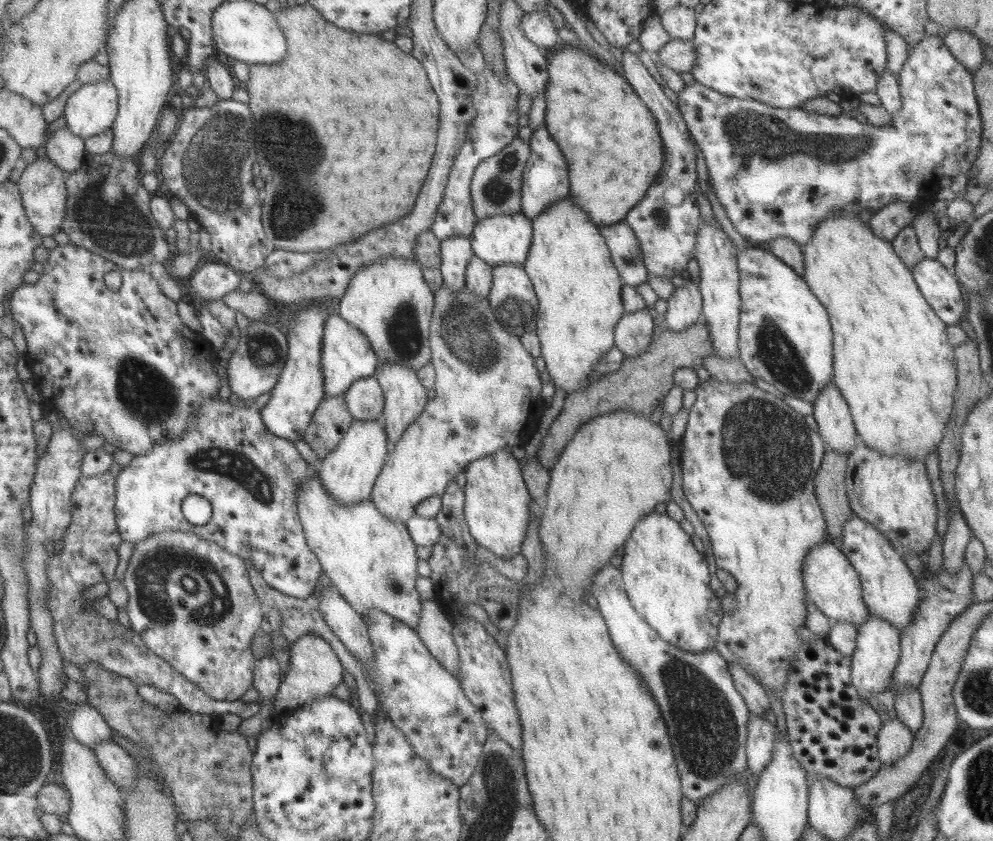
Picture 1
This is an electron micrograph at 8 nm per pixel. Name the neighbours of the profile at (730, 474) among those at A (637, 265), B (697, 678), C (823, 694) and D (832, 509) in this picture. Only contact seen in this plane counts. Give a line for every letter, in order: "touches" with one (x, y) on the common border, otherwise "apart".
A: apart
B: touches (721, 656)
C: touches (789, 667)
D: touches (814, 492)

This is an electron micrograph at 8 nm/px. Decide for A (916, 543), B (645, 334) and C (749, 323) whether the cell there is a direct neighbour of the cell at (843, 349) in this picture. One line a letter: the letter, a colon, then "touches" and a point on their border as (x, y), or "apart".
A: touches (890, 456)
B: apart
C: touches (827, 320)

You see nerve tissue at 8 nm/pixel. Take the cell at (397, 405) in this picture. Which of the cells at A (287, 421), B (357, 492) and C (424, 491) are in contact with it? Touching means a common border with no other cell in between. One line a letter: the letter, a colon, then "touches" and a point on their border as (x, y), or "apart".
A: apart
B: touches (383, 430)
C: touches (408, 425)

